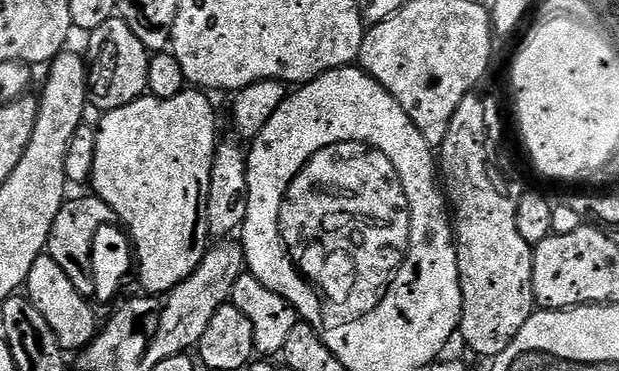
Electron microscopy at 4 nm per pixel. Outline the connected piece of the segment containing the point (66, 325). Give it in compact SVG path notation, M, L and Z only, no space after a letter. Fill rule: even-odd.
M43 254L31 265L31 273L27 284L27 297L43 313L47 325L51 325L51 333L59 341L62 351L80 353L93 342L99 330L97 315L93 312L90 300L75 285L71 285L71 277L63 273L63 268L50 255Z

